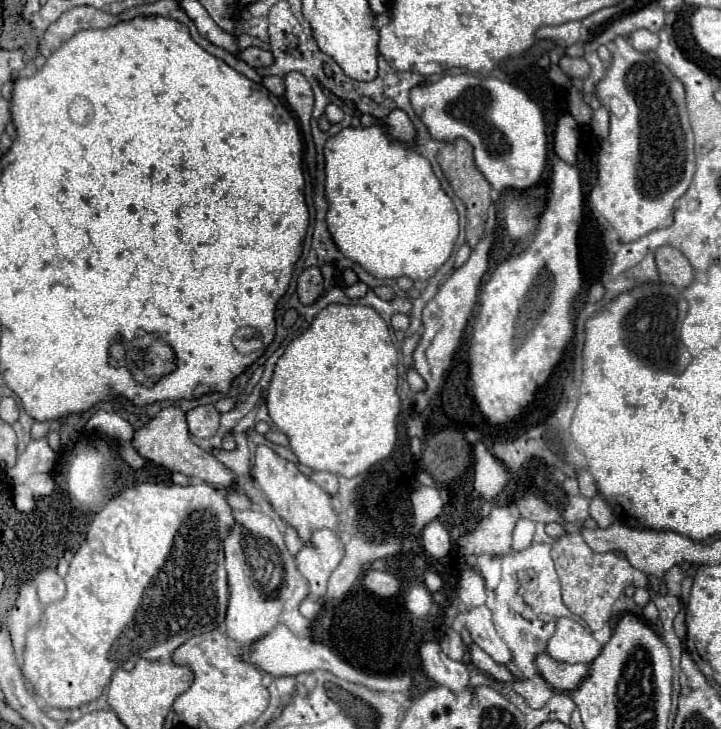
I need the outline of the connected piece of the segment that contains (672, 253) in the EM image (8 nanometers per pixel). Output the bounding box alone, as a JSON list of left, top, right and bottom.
[656,247,694,289]

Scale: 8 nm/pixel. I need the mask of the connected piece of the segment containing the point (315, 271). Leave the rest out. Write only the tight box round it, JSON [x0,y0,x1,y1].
[297,267,324,305]

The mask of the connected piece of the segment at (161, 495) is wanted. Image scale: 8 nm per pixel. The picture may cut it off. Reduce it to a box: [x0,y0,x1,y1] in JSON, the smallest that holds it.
[24,483,234,709]

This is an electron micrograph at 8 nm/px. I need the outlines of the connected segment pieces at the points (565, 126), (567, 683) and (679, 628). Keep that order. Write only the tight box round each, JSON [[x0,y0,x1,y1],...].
[[554,113,578,165],[536,653,588,691],[674,600,686,640]]

